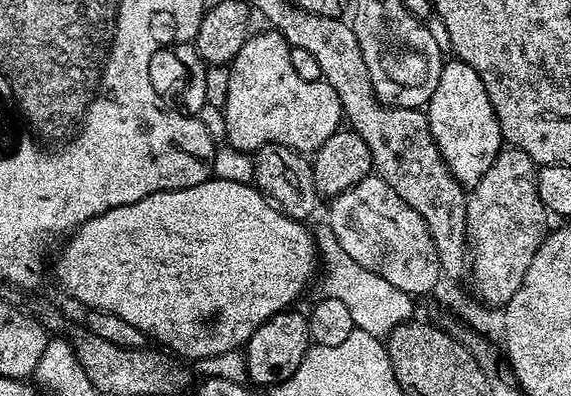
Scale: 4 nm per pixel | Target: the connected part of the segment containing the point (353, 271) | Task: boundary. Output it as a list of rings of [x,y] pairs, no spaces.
[[[321,225],[321,228],[315,231],[315,246],[321,270],[319,275],[319,283],[321,279],[320,294],[326,299],[343,301],[343,305],[347,305],[347,309],[351,313],[351,321],[356,330],[371,333],[371,337],[384,340],[396,327],[410,322],[414,318],[414,296],[403,293],[403,289],[395,289],[395,285],[391,285],[391,281],[383,281],[383,277],[379,277],[379,273],[371,273],[371,269],[363,269],[363,265],[351,261],[351,257],[347,257],[347,253],[343,253],[343,245],[339,245],[335,233],[328,225]]]

